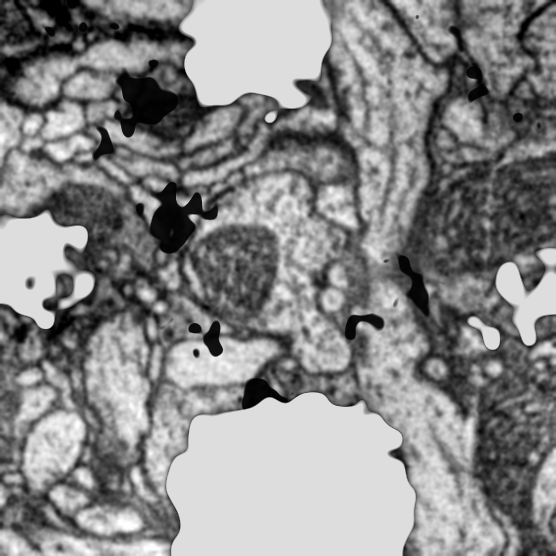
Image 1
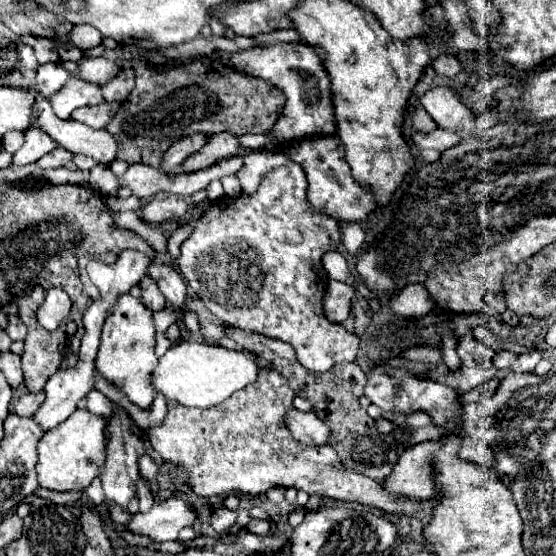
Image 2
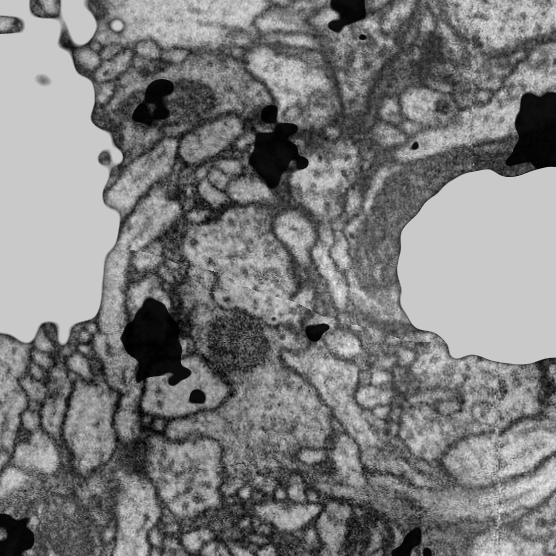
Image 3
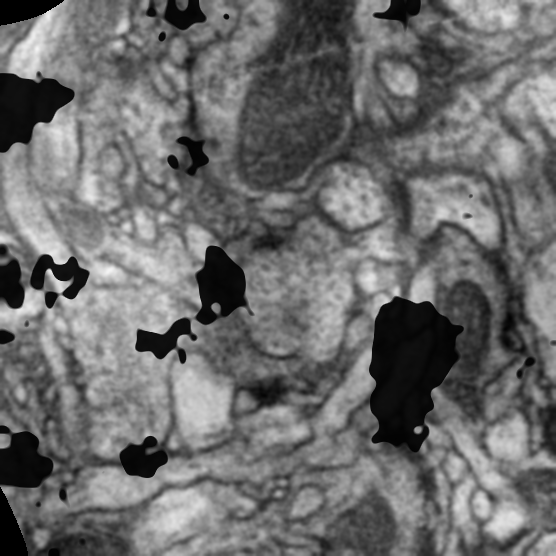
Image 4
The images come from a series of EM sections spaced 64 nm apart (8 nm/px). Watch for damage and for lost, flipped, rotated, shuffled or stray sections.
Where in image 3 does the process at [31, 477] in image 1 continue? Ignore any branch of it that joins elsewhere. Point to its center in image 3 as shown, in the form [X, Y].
[88, 431]

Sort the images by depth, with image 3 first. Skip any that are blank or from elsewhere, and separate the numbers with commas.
3, 4, 2, 1

